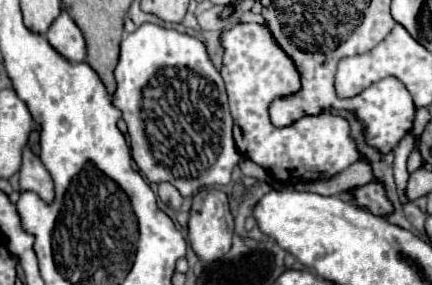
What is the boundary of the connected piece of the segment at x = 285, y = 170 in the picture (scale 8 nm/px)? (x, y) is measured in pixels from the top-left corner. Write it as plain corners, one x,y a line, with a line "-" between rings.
235,24
233,28
221,32
219,42
224,48
221,76
225,80
229,110
233,116
233,138
241,156
259,164
275,182
285,186
295,186
299,182
311,182
311,180
331,180
361,158
361,150
351,138
349,120
337,112
323,110
313,116
301,116
291,126
283,126
283,128
277,128
271,124
271,118
269,118
271,102
275,98
297,94
301,88
301,76
299,76
299,70
295,68
295,62
279,48
269,28
265,28
263,24

